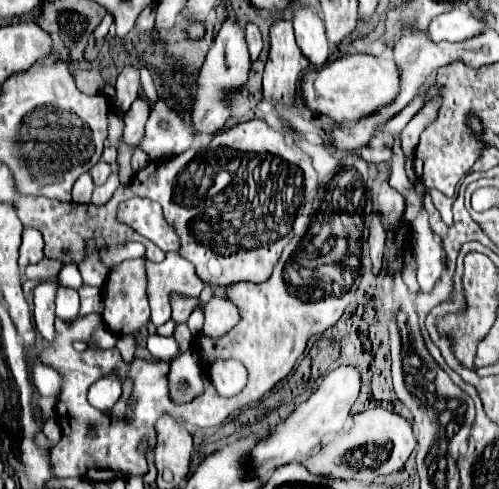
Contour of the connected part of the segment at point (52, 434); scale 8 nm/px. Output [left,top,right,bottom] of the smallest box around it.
[42,417,62,450]

